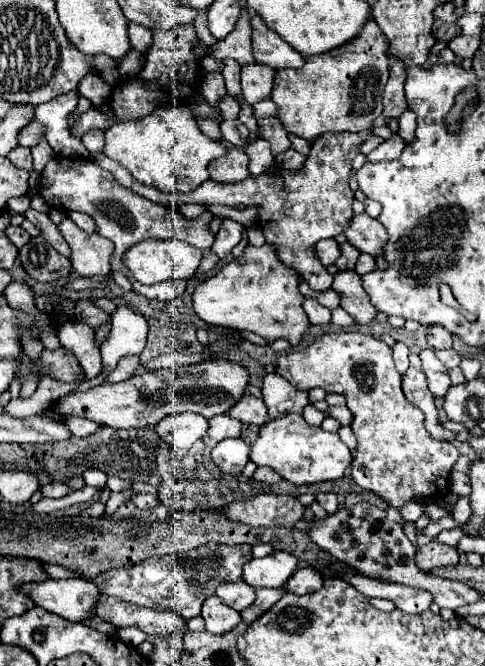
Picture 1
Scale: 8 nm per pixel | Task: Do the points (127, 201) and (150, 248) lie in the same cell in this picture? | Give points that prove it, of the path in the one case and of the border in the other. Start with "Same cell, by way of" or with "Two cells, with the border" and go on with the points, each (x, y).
Two cells, with the border (123, 256), (129, 250), (129, 247), (132, 247), (135, 243), (138, 243), (139, 241), (145, 239), (177, 240)

